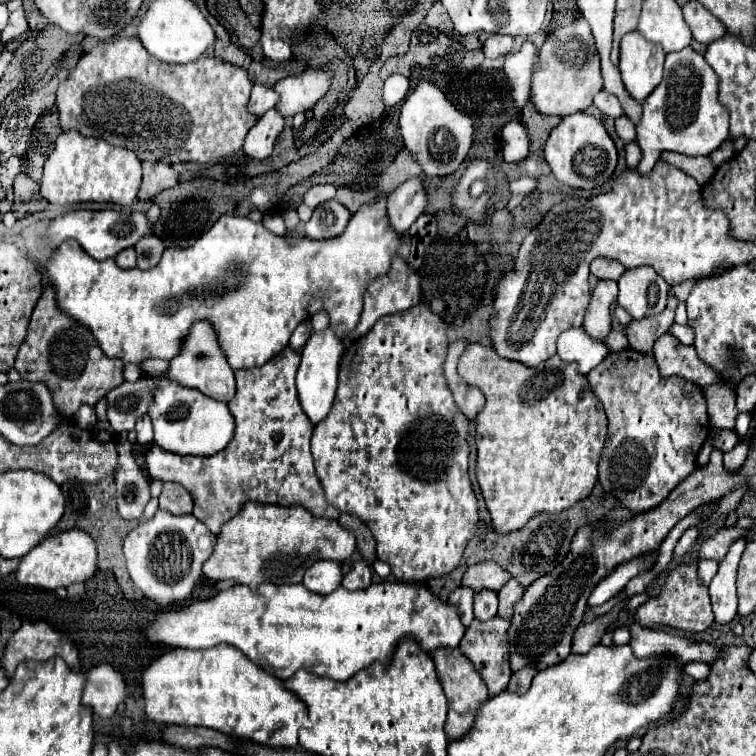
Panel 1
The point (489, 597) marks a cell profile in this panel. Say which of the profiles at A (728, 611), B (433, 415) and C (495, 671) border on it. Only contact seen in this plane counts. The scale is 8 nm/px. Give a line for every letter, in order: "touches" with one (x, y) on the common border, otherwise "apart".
A: apart
B: apart
C: touches (485, 620)

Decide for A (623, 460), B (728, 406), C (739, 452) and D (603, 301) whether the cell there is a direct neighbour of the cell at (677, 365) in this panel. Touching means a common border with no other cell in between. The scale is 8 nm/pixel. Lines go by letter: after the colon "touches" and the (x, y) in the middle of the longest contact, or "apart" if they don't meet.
A: touches (673, 375)
B: touches (711, 383)
C: apart
D: apart

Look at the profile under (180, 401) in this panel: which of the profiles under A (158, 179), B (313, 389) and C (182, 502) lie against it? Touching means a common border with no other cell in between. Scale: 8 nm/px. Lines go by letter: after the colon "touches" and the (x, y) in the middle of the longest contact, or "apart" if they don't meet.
A: apart
B: apart
C: apart

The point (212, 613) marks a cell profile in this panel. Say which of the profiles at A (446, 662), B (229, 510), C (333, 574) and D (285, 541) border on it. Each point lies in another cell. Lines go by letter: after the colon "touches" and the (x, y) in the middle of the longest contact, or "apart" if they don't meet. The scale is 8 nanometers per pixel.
A: touches (445, 647)
B: apart
C: touches (319, 593)
D: touches (268, 583)

